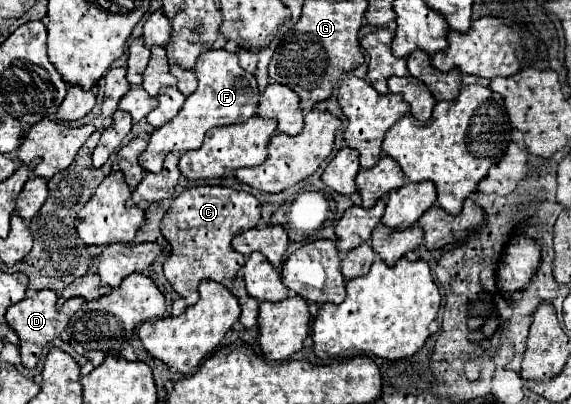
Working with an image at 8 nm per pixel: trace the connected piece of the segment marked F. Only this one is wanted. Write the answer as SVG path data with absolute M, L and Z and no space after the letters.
M226 49L206 51L198 57L194 73L198 79L198 89L190 97L186 97L184 107L172 121L168 121L150 135L148 147L140 153L138 163L144 171L160 173L162 161L168 153L184 153L190 149L200 149L204 135L212 127L242 123L254 115L260 99L256 77L238 65L236 53L228 53Z

